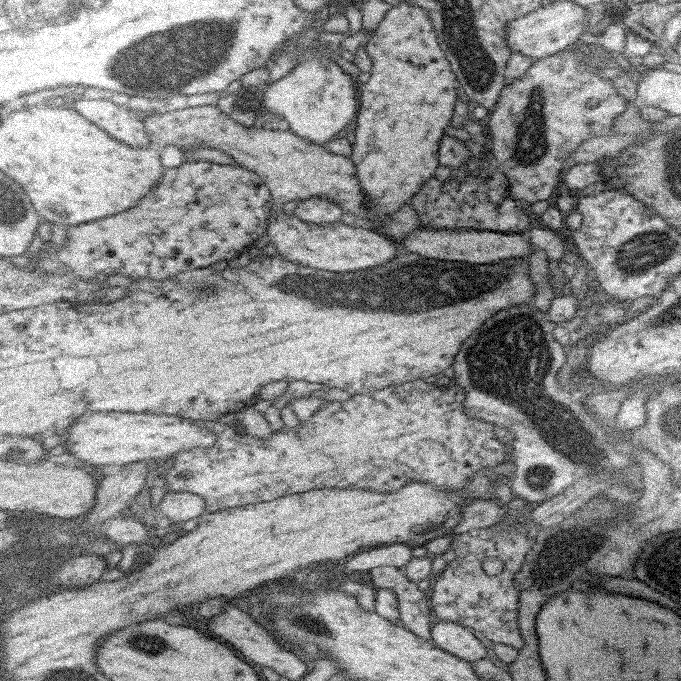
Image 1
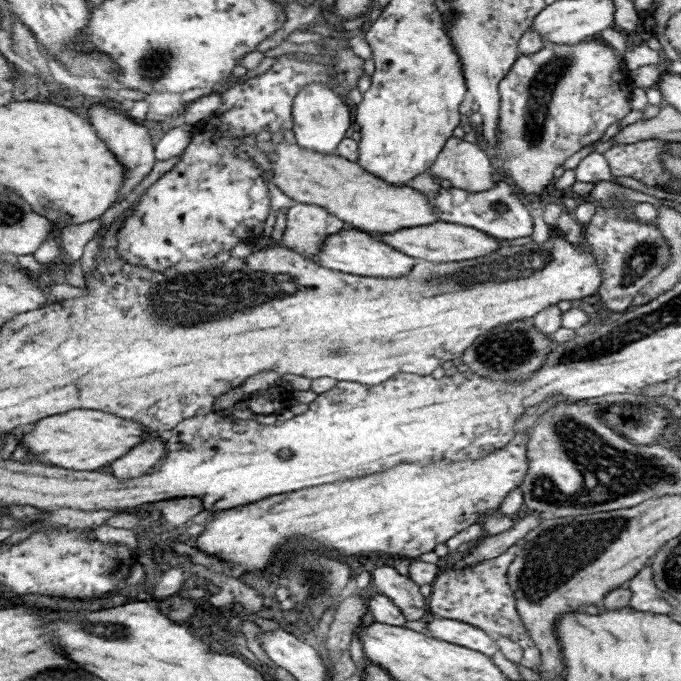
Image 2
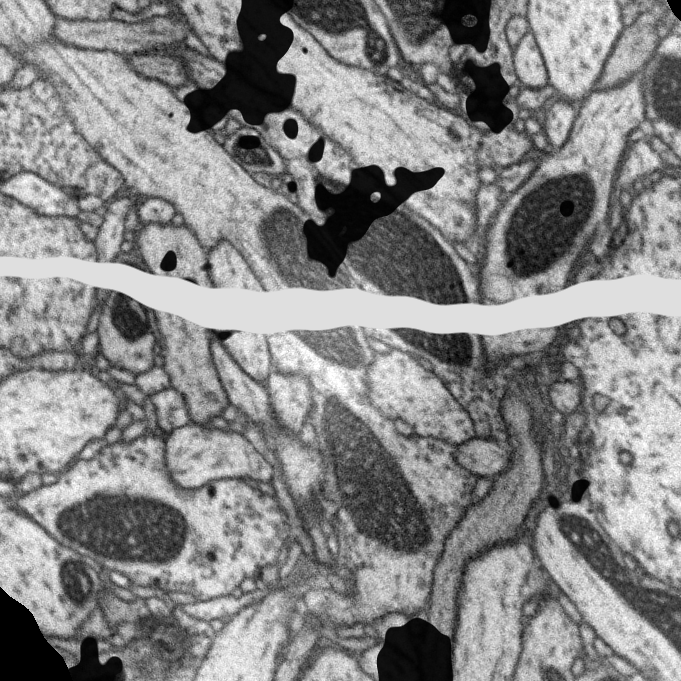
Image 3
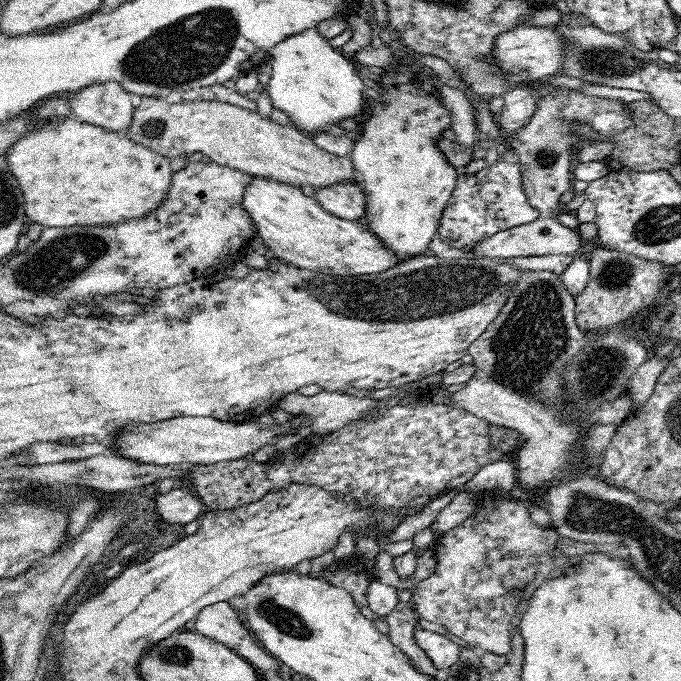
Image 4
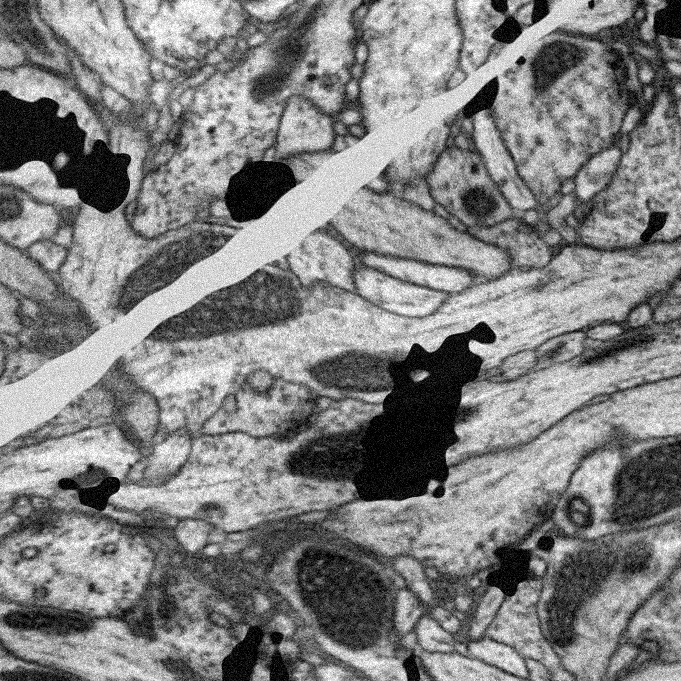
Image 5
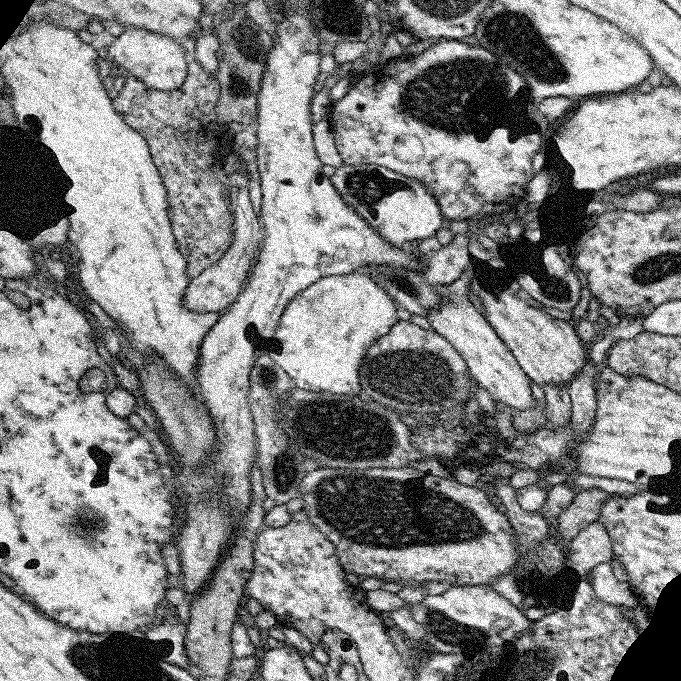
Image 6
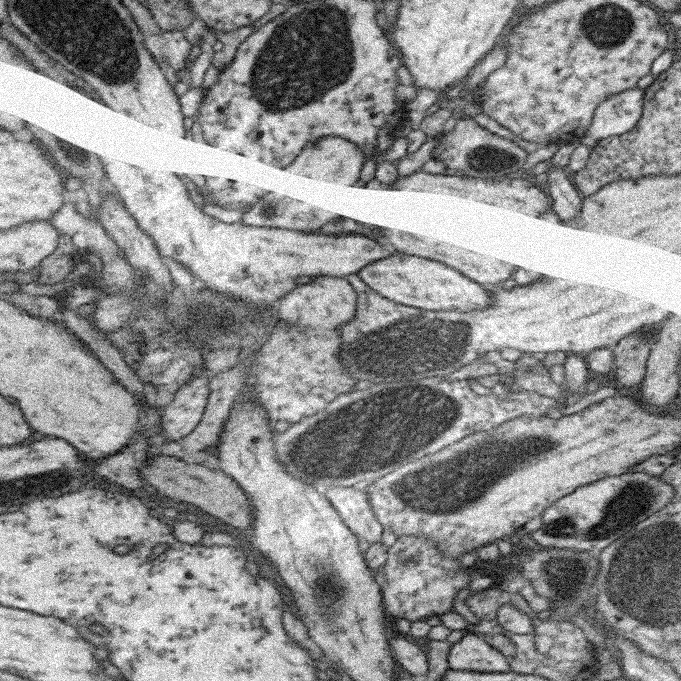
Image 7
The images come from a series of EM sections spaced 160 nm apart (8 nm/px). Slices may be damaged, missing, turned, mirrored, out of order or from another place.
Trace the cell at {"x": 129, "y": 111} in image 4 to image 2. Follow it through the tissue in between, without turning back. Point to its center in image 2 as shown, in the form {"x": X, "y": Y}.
{"x": 132, "y": 143}

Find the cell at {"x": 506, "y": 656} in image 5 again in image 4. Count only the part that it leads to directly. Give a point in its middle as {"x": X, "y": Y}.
{"x": 444, "y": 652}

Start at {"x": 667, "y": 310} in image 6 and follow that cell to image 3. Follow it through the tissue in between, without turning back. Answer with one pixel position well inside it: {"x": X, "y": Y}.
{"x": 37, "y": 193}

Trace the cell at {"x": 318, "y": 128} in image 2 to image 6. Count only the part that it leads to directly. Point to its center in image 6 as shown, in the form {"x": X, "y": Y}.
{"x": 401, "y": 210}

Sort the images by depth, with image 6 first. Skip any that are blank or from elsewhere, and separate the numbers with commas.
6, 7, 3, 5, 2, 1, 4

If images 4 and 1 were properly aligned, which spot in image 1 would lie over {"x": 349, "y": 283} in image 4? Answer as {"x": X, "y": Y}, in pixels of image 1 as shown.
{"x": 328, "y": 281}

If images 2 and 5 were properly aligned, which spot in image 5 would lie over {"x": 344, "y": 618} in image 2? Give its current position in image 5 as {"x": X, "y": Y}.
{"x": 377, "y": 638}

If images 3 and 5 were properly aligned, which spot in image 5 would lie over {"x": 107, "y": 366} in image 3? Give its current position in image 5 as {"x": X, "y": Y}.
{"x": 447, "y": 142}

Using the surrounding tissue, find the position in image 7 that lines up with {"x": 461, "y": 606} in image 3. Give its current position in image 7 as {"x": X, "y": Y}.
{"x": 50, "y": 348}

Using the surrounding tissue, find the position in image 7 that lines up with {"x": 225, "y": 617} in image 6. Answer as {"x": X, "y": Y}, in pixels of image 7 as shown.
{"x": 394, "y": 654}

